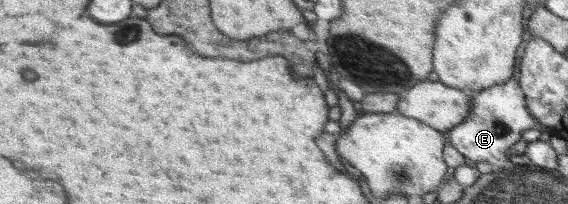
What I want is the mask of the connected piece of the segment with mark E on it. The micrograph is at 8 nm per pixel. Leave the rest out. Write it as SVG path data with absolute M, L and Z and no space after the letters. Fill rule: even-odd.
M506 80L504 84L496 84L484 88L480 92L472 92L472 110L470 116L451 128L447 133L448 143L466 158L477 162L488 162L495 168L502 168L508 162L508 150L522 138L526 128L534 128L541 132L548 132L548 127L542 127L530 110L526 107L525 92L522 91L520 82Z

